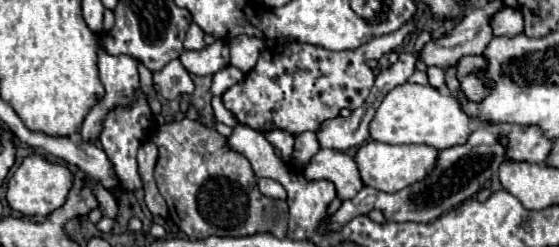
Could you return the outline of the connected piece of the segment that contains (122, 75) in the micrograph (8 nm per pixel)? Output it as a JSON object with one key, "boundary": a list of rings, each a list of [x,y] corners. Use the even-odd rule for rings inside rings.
{"boundary":[[[96,34],[96,40],[98,40],[100,80],[102,80],[106,92],[84,118],[82,132],[80,132],[80,136],[84,140],[96,138],[98,128],[102,128],[102,116],[106,116],[106,112],[110,108],[114,108],[114,104],[118,104],[118,96],[122,96],[122,92],[132,92],[140,84],[138,82],[138,62],[126,54],[118,54],[118,56],[108,54],[102,48],[102,38],[98,34]]]}

